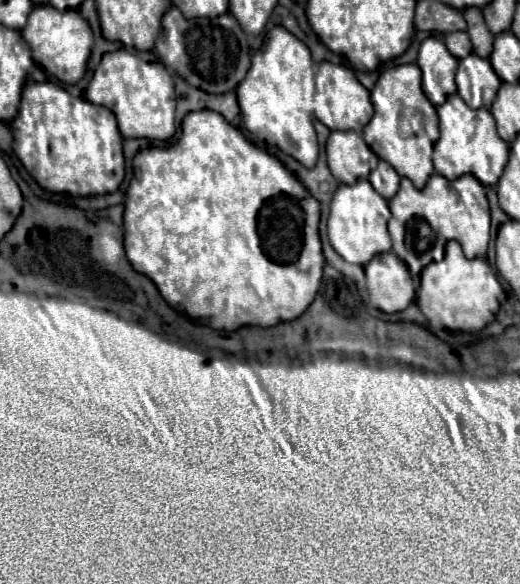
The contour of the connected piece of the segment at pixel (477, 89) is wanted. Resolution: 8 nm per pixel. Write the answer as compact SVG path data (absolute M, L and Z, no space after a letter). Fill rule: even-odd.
M471 53L467 59L459 61L457 69L457 93L471 109L489 109L495 91L499 91L501 79L495 75L489 59Z

